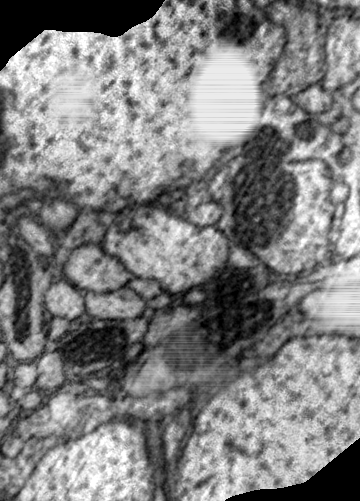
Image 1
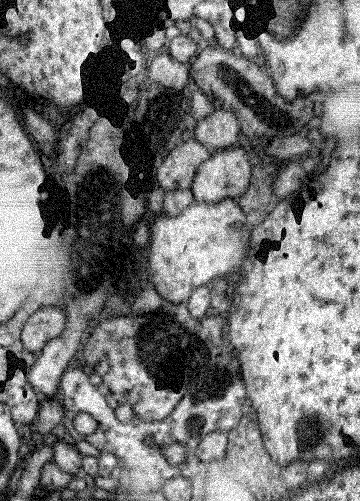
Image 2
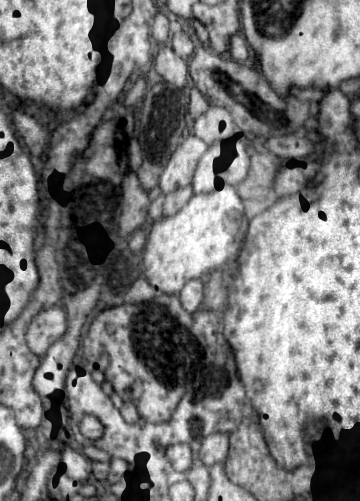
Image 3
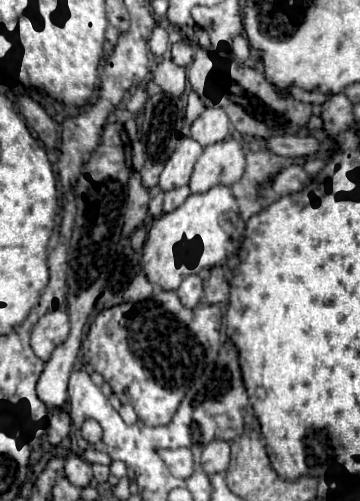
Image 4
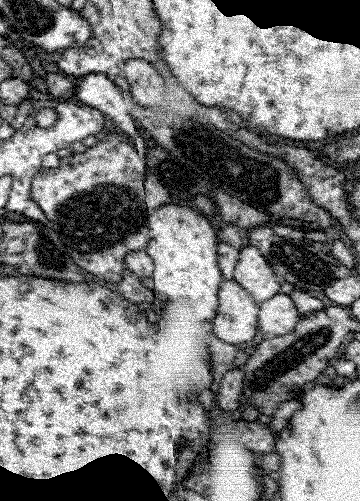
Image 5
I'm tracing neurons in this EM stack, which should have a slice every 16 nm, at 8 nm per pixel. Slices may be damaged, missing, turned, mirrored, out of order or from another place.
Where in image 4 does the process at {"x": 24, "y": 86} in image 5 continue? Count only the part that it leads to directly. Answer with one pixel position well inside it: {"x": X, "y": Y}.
{"x": 80, "y": 473}

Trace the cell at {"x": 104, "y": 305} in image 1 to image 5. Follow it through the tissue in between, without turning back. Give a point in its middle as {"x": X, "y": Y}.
{"x": 251, "y": 272}

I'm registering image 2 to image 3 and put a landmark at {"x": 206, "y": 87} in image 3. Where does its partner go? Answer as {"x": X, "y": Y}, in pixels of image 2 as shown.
{"x": 212, "y": 87}

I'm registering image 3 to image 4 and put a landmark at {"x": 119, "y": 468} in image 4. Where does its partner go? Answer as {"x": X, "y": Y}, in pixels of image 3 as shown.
{"x": 120, "y": 466}

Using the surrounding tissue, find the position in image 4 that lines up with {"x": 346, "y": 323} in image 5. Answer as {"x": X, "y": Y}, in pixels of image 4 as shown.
{"x": 201, "y": 63}

